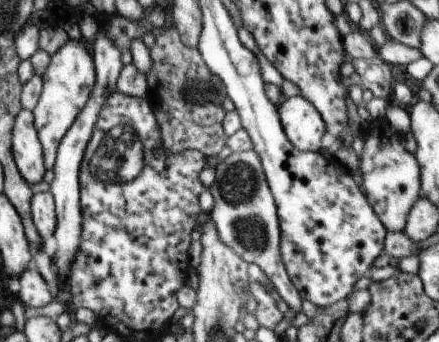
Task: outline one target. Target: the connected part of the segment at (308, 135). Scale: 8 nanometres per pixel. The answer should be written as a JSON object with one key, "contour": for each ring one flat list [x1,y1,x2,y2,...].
{"contour":[[301,94,287,97,278,106,281,125,288,140,302,152,321,150,322,136,327,131,318,109]]}

